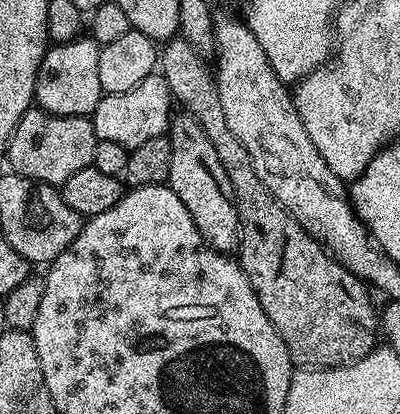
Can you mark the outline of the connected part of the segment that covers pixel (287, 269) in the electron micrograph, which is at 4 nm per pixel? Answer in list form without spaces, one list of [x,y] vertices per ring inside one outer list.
[[[180,37],[168,40],[159,51],[159,71],[165,76],[169,91],[180,106],[181,103],[185,106],[182,107],[184,114],[199,121],[211,145],[215,145],[219,161],[223,161],[223,173],[227,173],[227,181],[231,181],[231,198],[237,207],[241,226],[239,262],[247,281],[251,281],[251,289],[255,289],[255,297],[259,297],[259,305],[263,305],[263,313],[267,313],[271,325],[275,325],[279,337],[283,337],[283,345],[287,345],[287,353],[294,364],[308,365],[313,369],[345,367],[348,363],[367,357],[379,343],[379,315],[375,307],[373,311],[373,303],[369,300],[370,288],[341,266],[312,235],[307,234],[267,189],[267,185],[259,181],[259,173],[255,173],[255,165],[251,165],[251,153],[243,149],[239,137],[231,133],[231,128],[223,118],[217,81],[210,64],[208,67],[205,63],[208,63],[206,56],[200,55],[188,41]]]

